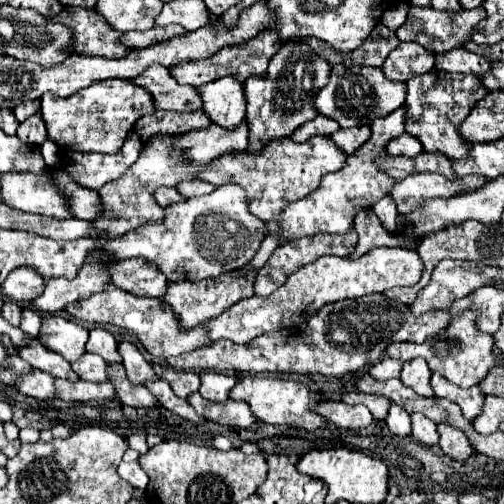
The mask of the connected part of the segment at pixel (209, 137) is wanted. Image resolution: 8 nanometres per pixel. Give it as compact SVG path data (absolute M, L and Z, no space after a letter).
M242 121L234 131L222 129L220 125L208 125L206 129L192 129L188 133L182 133L178 137L154 137L144 143L140 157L136 159L136 165L124 173L124 177L104 185L104 189L98 189L98 195L102 199L104 213L92 221L96 229L104 229L108 233L108 239L122 237L128 231L138 229L144 223L160 223L164 209L156 203L154 193L158 187L176 187L180 181L196 179L198 173L202 173L202 167L212 163L216 157L222 157L224 153L244 151L248 145L248 125Z

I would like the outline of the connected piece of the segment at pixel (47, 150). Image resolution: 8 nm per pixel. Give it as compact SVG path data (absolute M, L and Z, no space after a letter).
M50 139L44 141L44 145L42 145L42 157L44 157L46 165L48 165L50 169L54 169L54 167L60 163L60 157L58 157L58 145L52 143Z

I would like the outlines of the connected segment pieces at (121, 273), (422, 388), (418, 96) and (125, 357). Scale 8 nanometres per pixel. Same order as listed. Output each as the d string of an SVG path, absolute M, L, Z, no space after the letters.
M140 257L116 261L114 265L110 265L110 277L118 289L140 297L164 297L164 291L168 289L168 279L164 277L164 273L160 273L156 265L142 261Z
M412 359L412 361L406 361L404 367L402 367L402 383L412 387L418 395L424 395L424 397L434 397L432 393L432 387L430 387L430 369L428 369L428 363L424 359Z
M430 71L412 77L406 85L408 85L406 133L414 135L422 143L424 151L440 151L450 159L468 157L468 145L472 143L468 143L458 133L458 125L468 117L472 107L488 93L480 85L480 77L448 71Z
M122 341L118 345L118 353L122 355L122 363L124 363L126 373L128 373L128 379L132 383L146 383L148 379L154 379L156 377L152 365L142 357L142 353L138 351L138 347L134 343Z

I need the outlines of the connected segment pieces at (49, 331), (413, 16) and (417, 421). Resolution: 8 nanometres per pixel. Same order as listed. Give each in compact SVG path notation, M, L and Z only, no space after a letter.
M50 315L42 319L42 329L38 339L50 351L60 353L66 361L72 363L86 353L84 345L88 341L88 331L70 319Z
M410 7L406 23L396 31L396 35L398 35L400 41L420 43L424 49L428 49L432 53L446 53L446 51L452 51L452 49L468 43L470 37L472 37L474 25L480 23L484 17L486 17L486 13L484 13L482 7L472 9L472 11L462 9L462 11L456 13L438 11L434 7Z
M412 413L412 439L424 445L436 445L438 443L438 433L436 433L436 423L424 417L422 413Z

